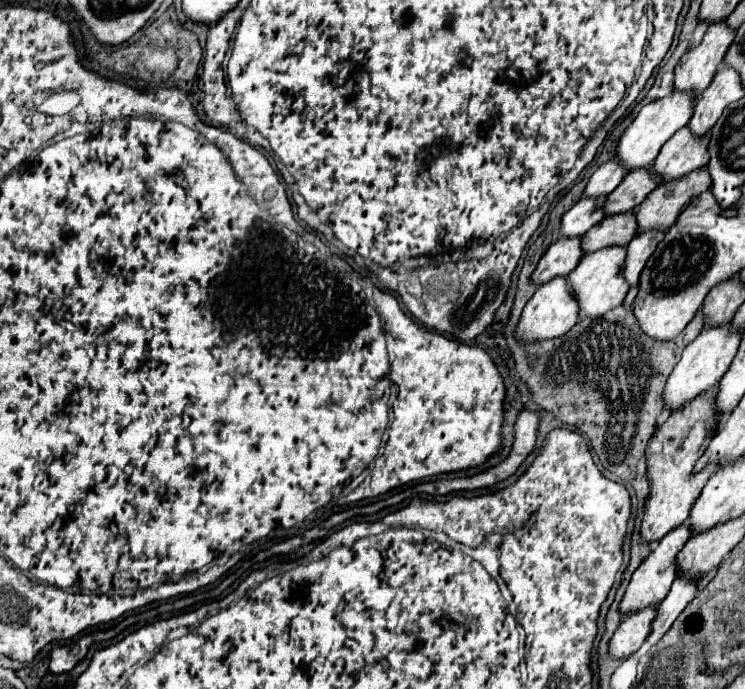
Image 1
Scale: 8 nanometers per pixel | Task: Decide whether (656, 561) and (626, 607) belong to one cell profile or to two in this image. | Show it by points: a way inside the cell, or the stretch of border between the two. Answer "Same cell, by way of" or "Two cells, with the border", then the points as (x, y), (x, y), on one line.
Same cell, by way of (645, 585)

